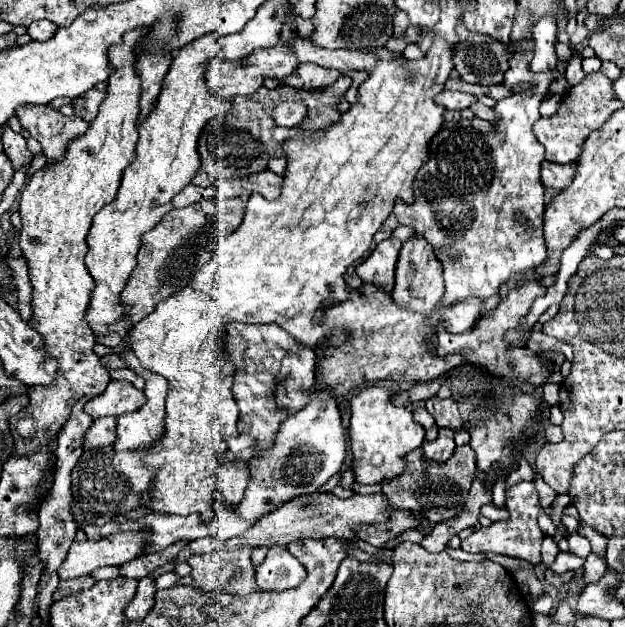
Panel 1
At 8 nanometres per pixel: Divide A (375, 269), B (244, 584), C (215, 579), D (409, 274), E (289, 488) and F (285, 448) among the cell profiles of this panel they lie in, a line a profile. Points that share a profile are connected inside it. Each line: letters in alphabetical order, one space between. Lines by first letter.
A
B C
D
E F

